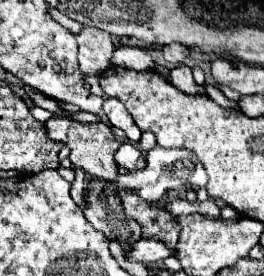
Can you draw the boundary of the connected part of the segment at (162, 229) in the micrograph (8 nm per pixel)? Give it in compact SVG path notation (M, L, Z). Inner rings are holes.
M121 195L125 215L133 221L137 221L143 229L143 239L157 239L165 243L173 255L177 253L177 235L179 227L175 227L175 219L161 207L155 207L151 203L143 203L137 195Z

